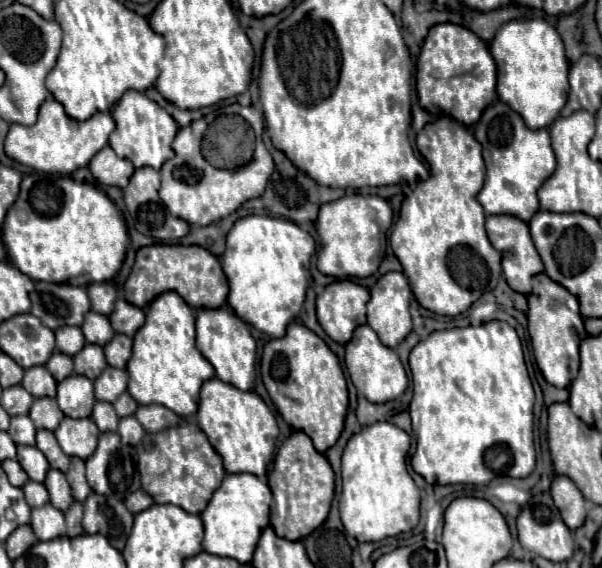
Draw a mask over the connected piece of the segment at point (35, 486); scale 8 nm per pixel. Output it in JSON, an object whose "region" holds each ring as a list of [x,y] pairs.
{"region":[[[31,480],[23,486],[23,494],[25,494],[25,500],[27,500],[27,504],[29,504],[31,508],[43,506],[43,504],[47,504],[47,500],[49,500],[45,486],[39,484],[39,482],[31,482]]]}

